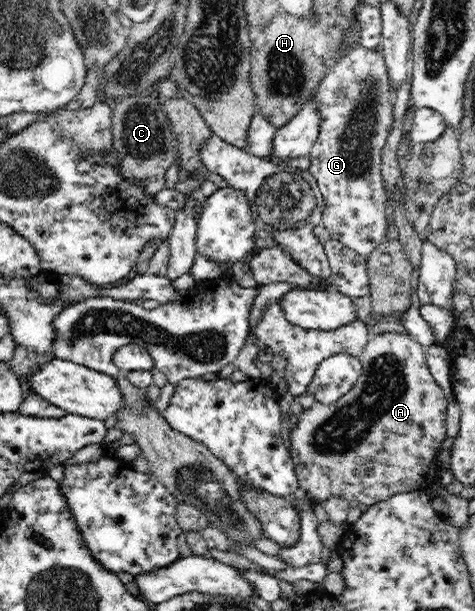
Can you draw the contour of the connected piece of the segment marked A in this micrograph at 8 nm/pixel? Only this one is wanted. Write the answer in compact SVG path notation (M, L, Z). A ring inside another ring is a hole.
M387 332L370 336L359 358L362 375L357 383L332 404L313 402L290 429L290 455L295 464L299 492L307 494L313 501L322 503L339 496L370 507L399 493L429 488L439 479L436 458L441 443L447 438L447 399L430 372L425 346L407 332Z

